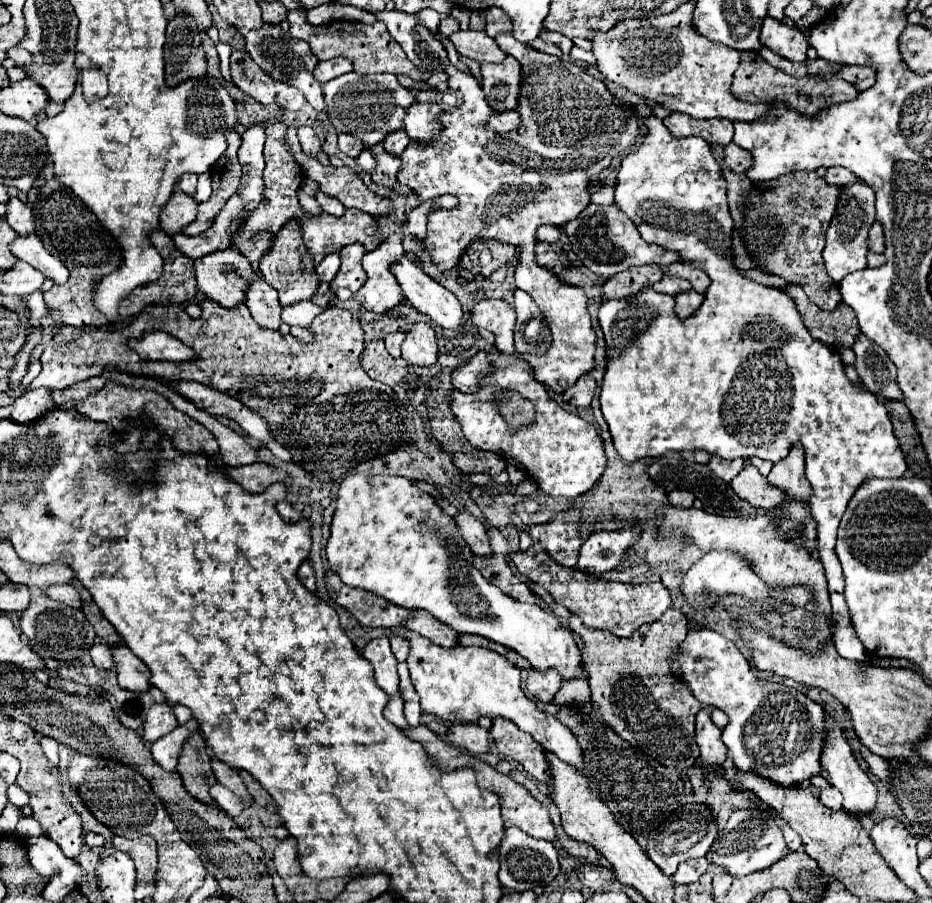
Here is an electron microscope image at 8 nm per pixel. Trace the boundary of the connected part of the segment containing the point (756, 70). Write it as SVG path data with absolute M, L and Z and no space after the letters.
M743 52L741 64L733 76L731 94L737 100L749 100L749 102L765 102L765 104L785 102L789 108L793 108L805 116L815 116L825 106L839 104L839 102L855 98L857 90L855 90L855 86L847 84L841 78L825 78L825 80L813 80L811 76L795 78L795 76L779 72L777 68L767 64L759 52Z

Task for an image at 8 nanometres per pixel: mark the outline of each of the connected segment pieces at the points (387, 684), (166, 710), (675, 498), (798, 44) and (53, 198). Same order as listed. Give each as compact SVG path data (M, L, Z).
M385 636L373 638L369 644L365 644L363 656L373 664L377 684L389 696L393 696L397 692L397 686L399 686L399 676L397 676L397 660L391 654L389 640Z
M153 704L145 722L143 722L143 742L153 744L161 736L169 734L177 728L177 720L173 716L173 710L169 704Z
M673 490L673 492L669 492L669 500L677 508L691 508L695 496L693 496L693 492L687 492L687 490Z
M769 16L763 20L761 44L791 62L805 62L807 60L809 42L807 42L805 34L795 26L787 26L781 20L775 20Z
M45 180L39 188L37 202L33 204L37 234L43 240L43 246L61 260L69 270L69 280L63 286L53 286L45 292L47 310L57 310L63 318L63 324L73 328L103 326L101 314L93 304L95 284L105 276L115 272L123 264L121 246L113 236L103 228L97 216L59 180Z

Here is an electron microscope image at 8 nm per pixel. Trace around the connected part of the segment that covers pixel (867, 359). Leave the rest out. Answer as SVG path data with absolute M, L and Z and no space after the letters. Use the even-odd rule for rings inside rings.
M861 332L853 344L855 350L855 370L859 378L863 380L865 388L877 398L887 404L891 400L903 400L903 394L899 392L897 380L895 380L895 366L885 356L885 352L867 340L867 336Z

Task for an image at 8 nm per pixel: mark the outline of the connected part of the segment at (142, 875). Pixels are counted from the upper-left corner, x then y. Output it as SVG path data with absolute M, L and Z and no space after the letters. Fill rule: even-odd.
M113 836L113 846L117 850L125 850L137 868L137 882L143 882L145 886L155 886L155 872L157 872L157 846L151 836L139 836L139 838L123 838Z

